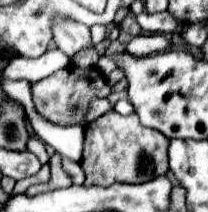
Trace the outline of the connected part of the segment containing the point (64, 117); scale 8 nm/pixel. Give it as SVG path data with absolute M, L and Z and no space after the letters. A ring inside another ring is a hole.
M67 66L35 84L31 84L31 94L35 102L35 110L57 126L85 126L87 124L87 112L91 108L91 100L95 98L107 98L111 94L111 88L107 86L105 78L97 68L77 68ZM77 108L77 110L71 110ZM73 116L73 118L71 118Z

